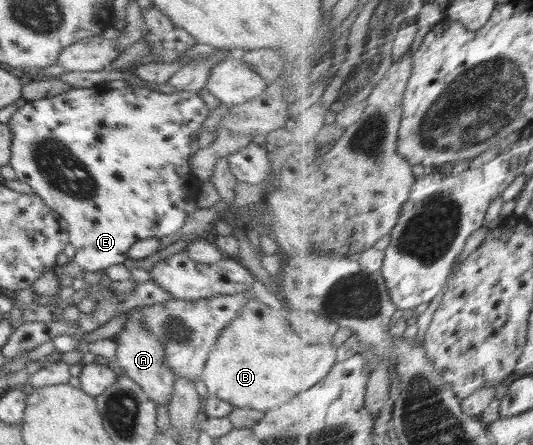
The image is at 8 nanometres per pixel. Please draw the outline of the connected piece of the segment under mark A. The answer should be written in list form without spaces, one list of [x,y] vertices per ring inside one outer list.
[[[135,310],[130,311],[130,317],[115,340],[117,365],[147,393],[148,401],[156,403],[156,407],[170,403],[176,377],[172,368],[165,362],[163,345],[139,322]]]

